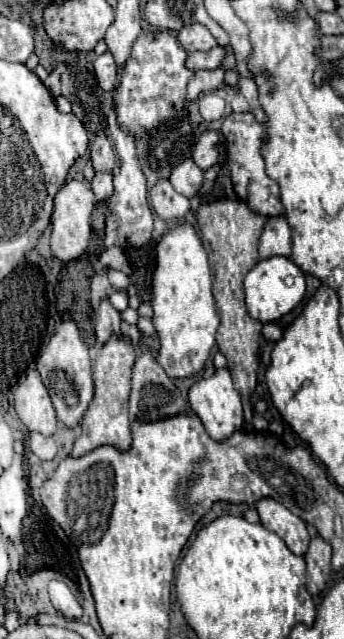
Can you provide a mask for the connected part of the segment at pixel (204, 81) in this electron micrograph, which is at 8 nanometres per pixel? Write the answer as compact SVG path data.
M216 68L216 70L200 70L196 72L194 80L190 80L188 84L188 100L196 100L200 92L210 92L210 90L218 90L224 84L224 70Z

